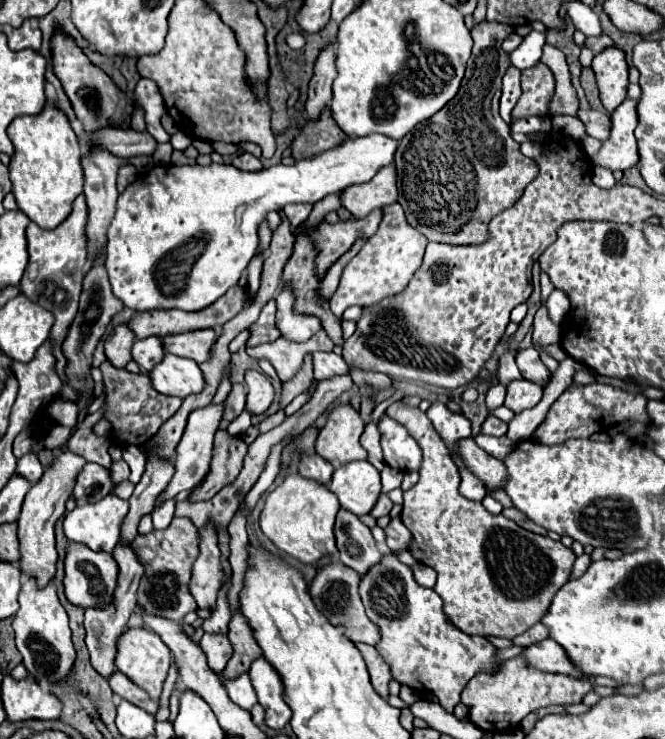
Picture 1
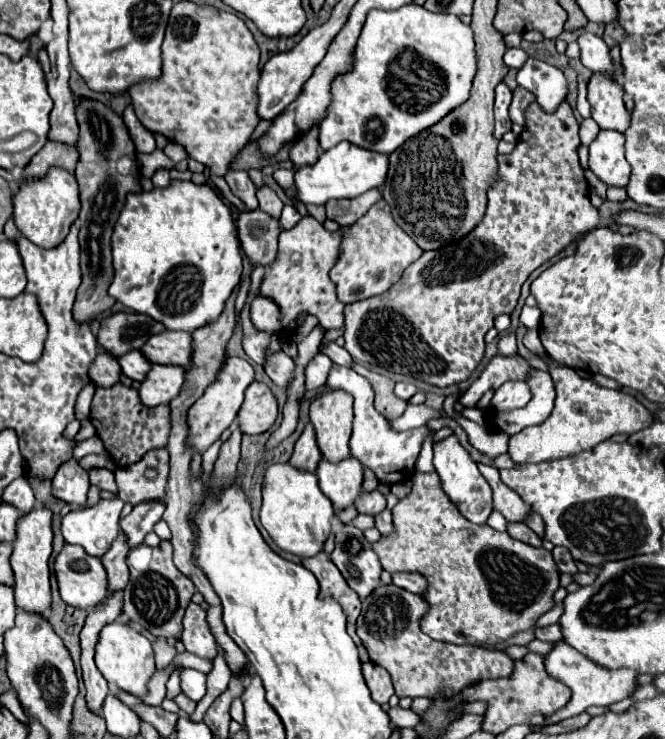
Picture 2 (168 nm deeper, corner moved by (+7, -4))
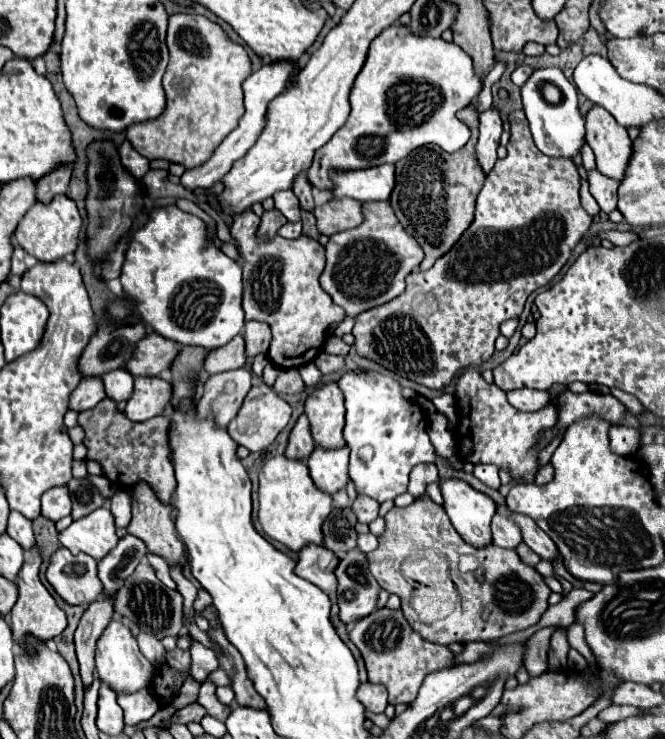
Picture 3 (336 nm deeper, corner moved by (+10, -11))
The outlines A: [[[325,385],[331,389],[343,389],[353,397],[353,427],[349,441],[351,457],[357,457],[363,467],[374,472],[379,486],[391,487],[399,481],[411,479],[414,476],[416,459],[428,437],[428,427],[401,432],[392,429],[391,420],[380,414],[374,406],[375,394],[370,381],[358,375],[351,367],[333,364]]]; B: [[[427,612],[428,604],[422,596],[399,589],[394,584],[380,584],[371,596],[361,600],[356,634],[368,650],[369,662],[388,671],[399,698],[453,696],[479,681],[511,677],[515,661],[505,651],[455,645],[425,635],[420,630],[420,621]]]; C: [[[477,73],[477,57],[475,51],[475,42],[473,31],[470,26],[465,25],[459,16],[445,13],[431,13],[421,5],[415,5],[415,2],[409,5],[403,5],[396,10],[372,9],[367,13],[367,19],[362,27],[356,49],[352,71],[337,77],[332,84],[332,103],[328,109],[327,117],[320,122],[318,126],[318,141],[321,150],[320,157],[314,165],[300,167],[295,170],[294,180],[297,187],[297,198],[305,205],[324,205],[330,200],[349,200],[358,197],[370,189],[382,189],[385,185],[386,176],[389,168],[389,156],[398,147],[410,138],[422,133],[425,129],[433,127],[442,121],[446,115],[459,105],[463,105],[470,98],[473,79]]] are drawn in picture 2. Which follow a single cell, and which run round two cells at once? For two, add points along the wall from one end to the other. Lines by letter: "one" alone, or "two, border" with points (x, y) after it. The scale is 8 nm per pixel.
A: one
B: one
C: two, border (321, 152), (345, 140), (388, 156)

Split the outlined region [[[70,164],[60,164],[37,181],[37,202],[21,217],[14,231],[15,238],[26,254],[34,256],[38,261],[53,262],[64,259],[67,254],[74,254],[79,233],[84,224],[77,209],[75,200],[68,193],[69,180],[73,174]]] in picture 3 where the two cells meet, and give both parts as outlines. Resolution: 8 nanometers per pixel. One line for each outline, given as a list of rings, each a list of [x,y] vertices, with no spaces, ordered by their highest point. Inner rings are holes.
[[[60,164],[37,181],[37,201],[47,203],[57,194],[67,194],[69,180],[73,174],[73,167],[70,164]]]
[[[57,194],[47,202],[37,201],[17,223],[15,238],[26,254],[34,256],[38,261],[53,262],[64,259],[67,254],[74,254],[83,221],[75,200],[66,194]]]

